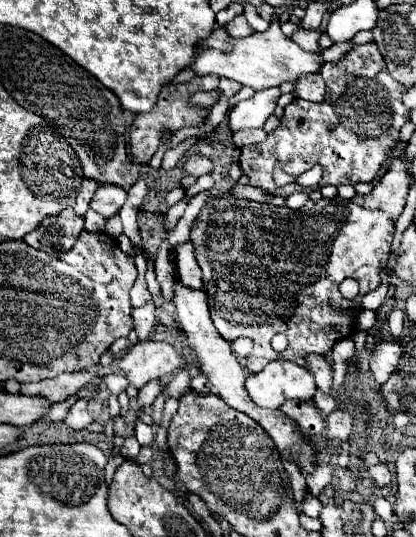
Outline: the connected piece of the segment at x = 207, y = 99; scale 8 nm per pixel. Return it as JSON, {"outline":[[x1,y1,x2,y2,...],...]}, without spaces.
{"outline":[[212,90,212,92,196,92,196,96,190,96,190,104,192,108,212,108,218,100,222,98,220,90]]}

